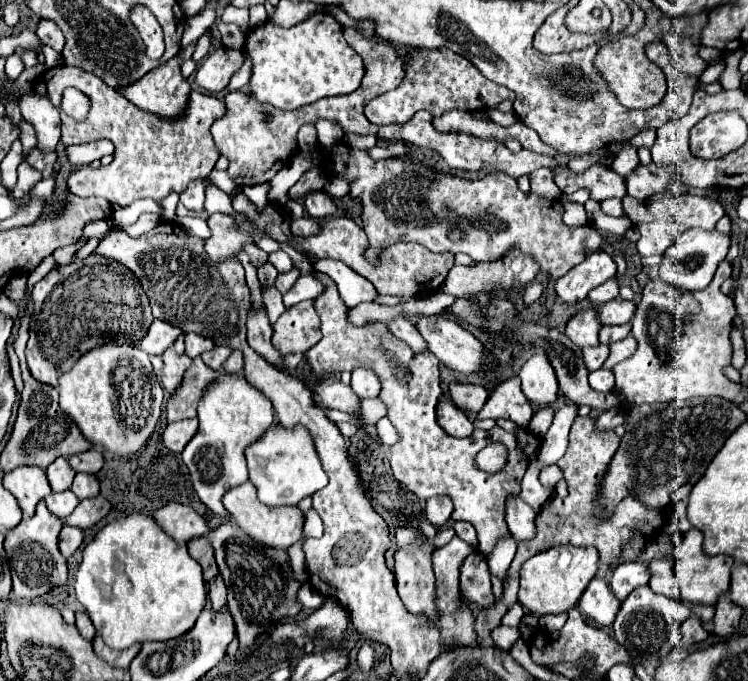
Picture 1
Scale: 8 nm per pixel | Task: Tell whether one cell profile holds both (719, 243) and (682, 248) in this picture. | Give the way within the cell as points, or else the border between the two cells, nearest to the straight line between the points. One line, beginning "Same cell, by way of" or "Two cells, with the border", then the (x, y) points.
Same cell, by way of (700, 243)

